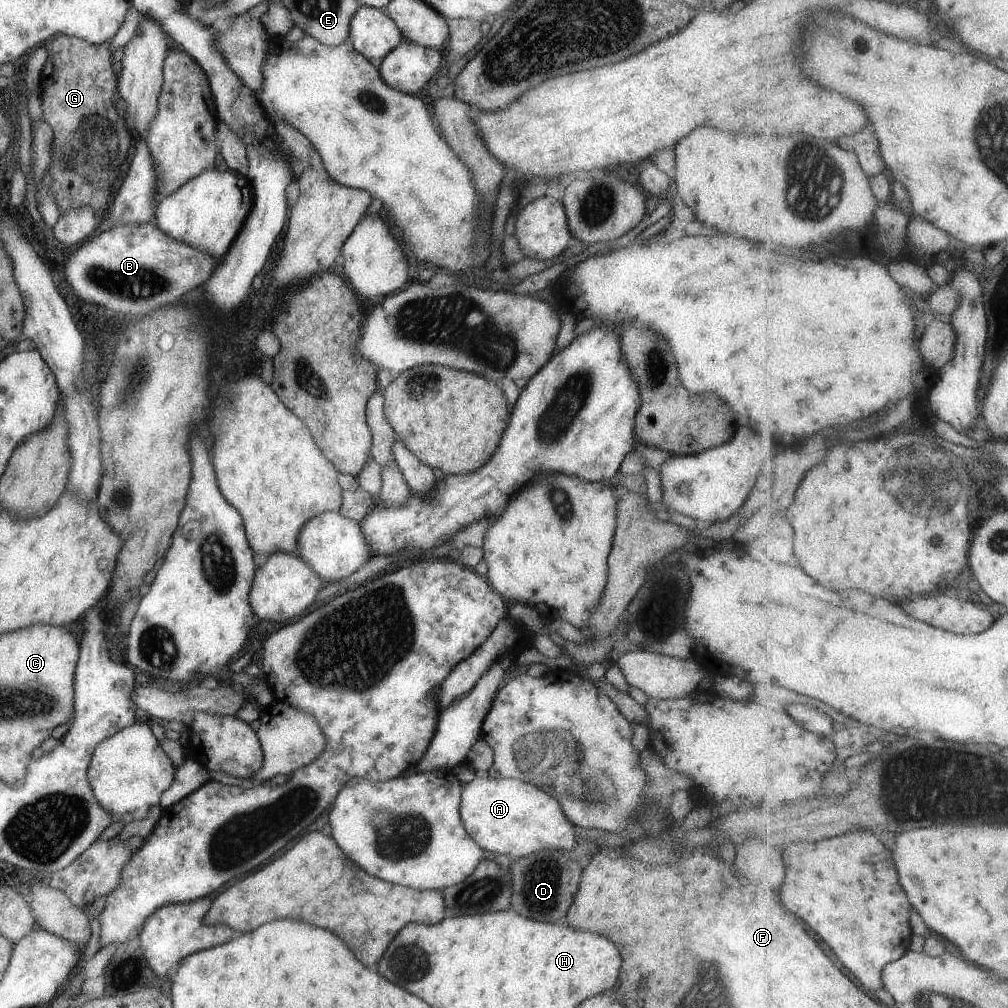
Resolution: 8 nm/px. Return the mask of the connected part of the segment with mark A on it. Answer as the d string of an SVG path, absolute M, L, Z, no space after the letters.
M475 777L465 783L460 794L459 814L465 832L479 848L493 854L509 854L515 859L547 849L557 849L563 854L570 854L577 840L575 826L565 818L559 803L539 787L517 779Z

